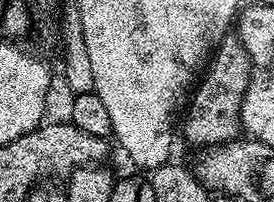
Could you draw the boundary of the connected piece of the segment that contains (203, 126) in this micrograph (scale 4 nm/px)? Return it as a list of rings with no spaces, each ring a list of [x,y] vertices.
[[[229,34],[213,53],[211,63],[203,79],[196,85],[187,104],[189,117],[185,120],[185,140],[189,144],[216,146],[226,144],[229,140],[238,139],[242,131],[239,109],[241,100],[249,85],[249,56],[236,35]]]

